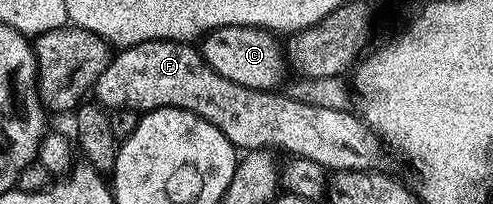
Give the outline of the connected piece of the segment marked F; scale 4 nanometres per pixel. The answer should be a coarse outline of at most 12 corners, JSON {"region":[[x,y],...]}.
{"region":[[184,40],[121,49],[95,101],[189,110],[240,152],[376,170],[347,110],[218,76]]}

